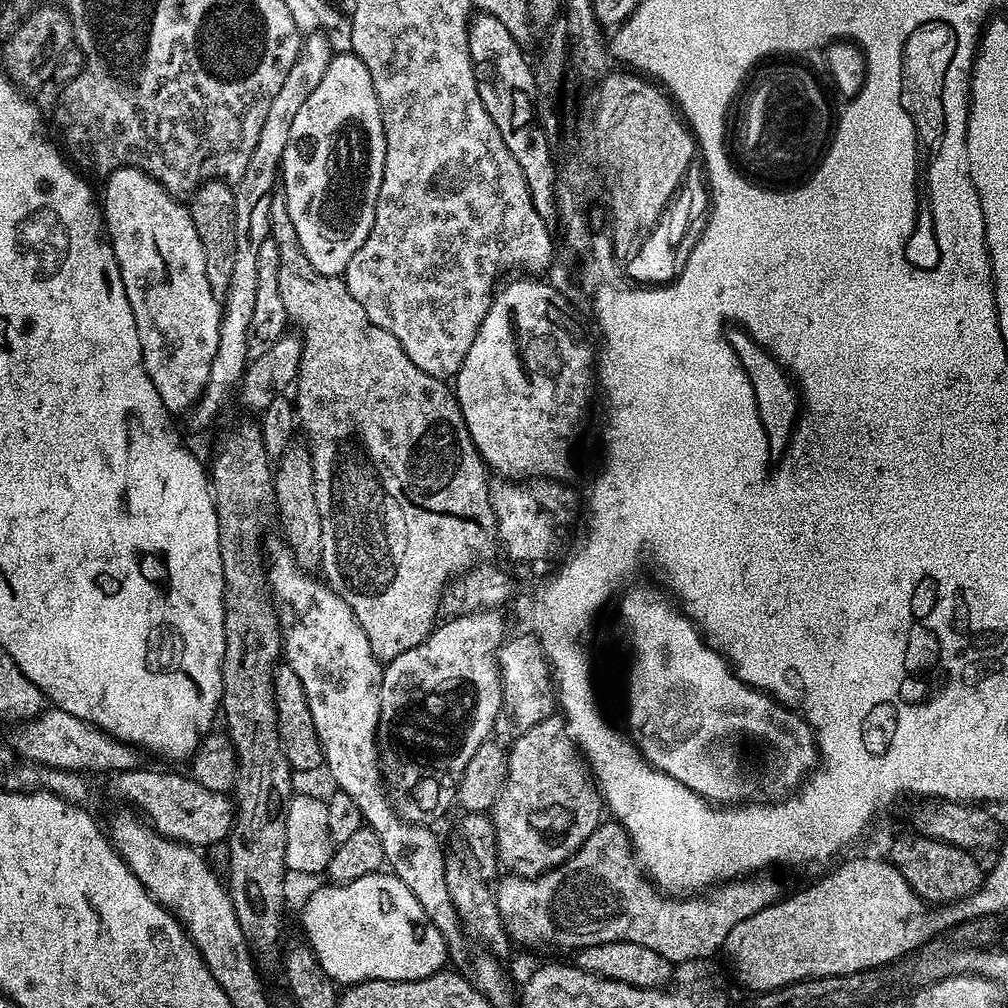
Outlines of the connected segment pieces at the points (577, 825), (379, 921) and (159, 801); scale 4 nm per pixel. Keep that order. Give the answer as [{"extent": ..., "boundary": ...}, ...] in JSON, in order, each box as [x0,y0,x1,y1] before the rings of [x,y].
[{"extent":[490,714,602,878],"boundary":[[[553,714],[548,716],[542,722],[538,722],[538,726],[526,730],[526,734],[522,734],[518,739],[511,741],[510,747],[507,749],[507,754],[508,773],[504,779],[502,790],[498,794],[495,804],[490,809],[492,825],[496,831],[496,858],[505,869],[506,867],[509,868],[507,871],[511,875],[527,876],[529,878],[540,876],[543,872],[549,872],[552,868],[558,867],[559,864],[565,864],[584,845],[586,838],[590,838],[590,834],[594,834],[594,830],[600,827],[602,823],[602,817],[600,817],[600,808],[602,812],[602,797],[599,788],[596,787],[596,781],[592,779],[592,774],[588,771],[584,757],[580,754],[580,749],[572,741],[571,736],[562,734],[562,720],[559,715]]]},{"extent":[303,870,449,986],"boundary":[[[381,870],[379,872],[371,872],[362,878],[354,878],[349,884],[337,884],[332,882],[327,886],[329,888],[318,889],[304,904],[305,937],[303,936],[303,939],[306,941],[307,945],[316,952],[318,962],[321,963],[322,969],[337,985],[351,986],[353,984],[360,984],[364,980],[421,980],[430,974],[441,971],[441,969],[445,967],[449,955],[448,947],[444,944],[442,934],[436,929],[434,922],[426,914],[426,910],[422,910],[418,898],[414,898],[414,894],[410,894],[410,890],[406,890],[404,883],[396,876],[392,875],[391,871]]]},{"extent":[115,766,234,849],"boundary":[[[139,766],[115,773],[116,792],[147,823],[166,838],[191,844],[197,849],[207,849],[207,844],[227,841],[234,819],[234,800],[231,795],[211,792],[193,780],[191,775],[180,772],[159,772],[156,768]]]}]

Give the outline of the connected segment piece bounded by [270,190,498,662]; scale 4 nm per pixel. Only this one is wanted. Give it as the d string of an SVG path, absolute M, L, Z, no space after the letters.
M277 190L272 194L270 202L270 238L278 246L278 291L282 294L282 302L288 311L288 319L293 325L304 331L302 333L301 364L297 370L294 385L294 407L302 432L305 432L306 443L312 450L314 462L314 496L318 498L318 514L322 514L322 558L320 568L323 579L345 600L358 618L362 630L366 630L366 638L370 642L370 650L381 662L398 658L398 654L406 654L414 646L422 643L437 627L436 615L440 612L440 599L446 596L446 589L461 574L475 568L492 551L497 551L496 515L490 499L490 469L480 457L480 451L468 433L466 422L462 418L460 404L456 401L455 391L437 376L426 374L426 370L418 370L414 362L410 362L410 354L402 350L398 338L390 334L390 330L382 330L362 310L358 298L350 294L348 283L339 276L318 274L314 266L310 266L310 258L302 250L302 242L298 242L298 230L294 230L294 222L290 219L290 210L286 206L286 194Z

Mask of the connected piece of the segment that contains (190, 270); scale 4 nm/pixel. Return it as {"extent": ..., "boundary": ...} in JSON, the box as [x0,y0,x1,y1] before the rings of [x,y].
{"extent":[103,168,222,413],"boundary":[[[115,168],[103,184],[104,227],[122,274],[122,286],[126,286],[126,298],[134,310],[144,365],[166,407],[173,413],[183,413],[196,403],[206,386],[206,378],[210,378],[214,350],[218,350],[222,311],[221,301],[212,293],[206,279],[206,254],[202,254],[198,230],[194,230],[187,207],[141,168]]]}

